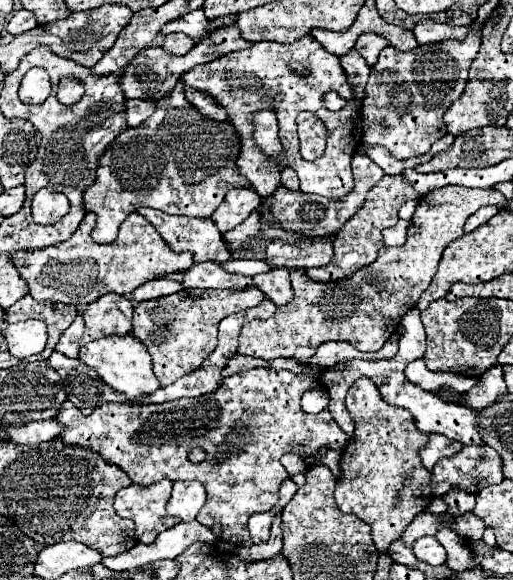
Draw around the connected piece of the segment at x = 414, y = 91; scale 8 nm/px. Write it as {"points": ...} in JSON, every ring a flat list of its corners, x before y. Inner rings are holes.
{"points":[[473,22,471,24,471,34,463,42,441,42,441,44,427,44,427,46,417,46,411,52,401,52,393,46,387,46,381,50,379,60,371,66,369,82,365,86,365,98,363,98,363,118,365,118,365,132,363,132,363,142,357,150,357,154,365,156,369,148,383,146,391,152,391,156,405,160,413,156,421,156,429,152,433,142,441,140,447,130,443,122,445,110,461,96,465,82,467,82,467,72,473,62,473,58,479,52,481,44,481,24]]}

